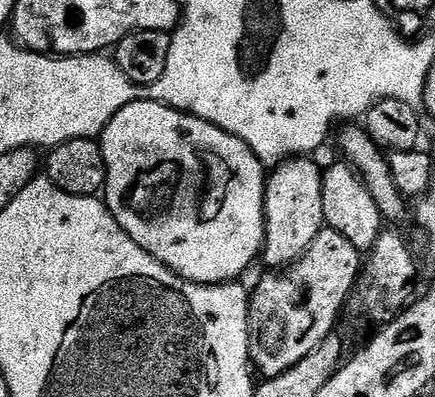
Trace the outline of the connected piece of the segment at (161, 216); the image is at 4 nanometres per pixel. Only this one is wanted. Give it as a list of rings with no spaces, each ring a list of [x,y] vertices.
[[[135,101],[122,111],[118,111],[110,119],[110,123],[99,138],[100,149],[104,152],[104,162],[108,168],[108,180],[104,182],[102,190],[103,200],[106,202],[112,217],[156,261],[161,261],[167,269],[172,270],[186,281],[193,281],[199,285],[219,285],[221,283],[232,283],[247,271],[252,265],[252,260],[261,256],[264,247],[264,186],[266,184],[266,166],[250,151],[242,139],[222,131],[214,123],[206,119],[196,117],[192,113],[182,113],[179,109],[174,109],[170,105],[163,105],[161,101]]]

